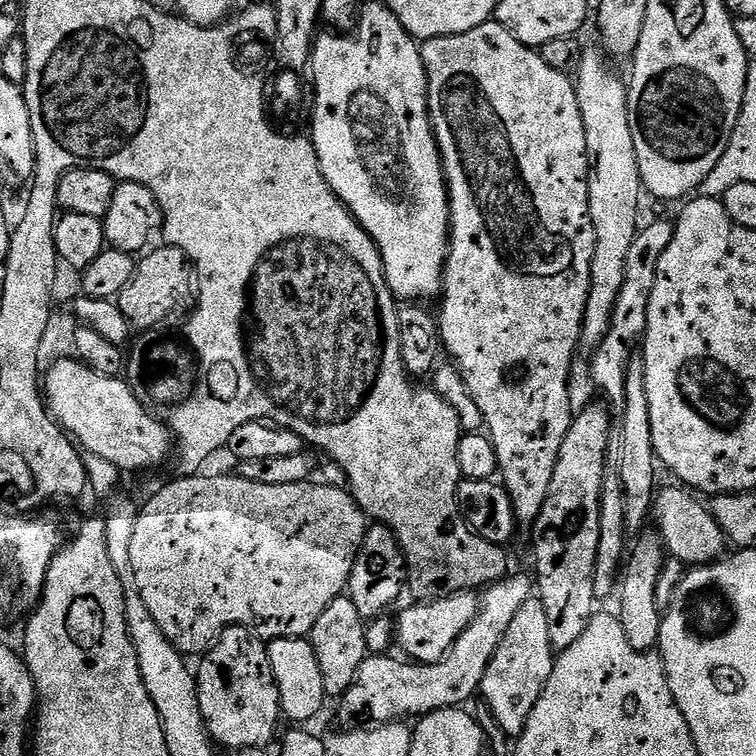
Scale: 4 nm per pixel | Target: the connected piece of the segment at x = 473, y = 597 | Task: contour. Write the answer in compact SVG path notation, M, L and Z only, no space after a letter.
M475 591L459 592L453 596L444 596L441 600L430 600L427 602L413 603L413 608L408 608L400 617L394 620L394 640L405 657L417 664L437 664L458 642L458 638L467 630L480 613L481 597Z

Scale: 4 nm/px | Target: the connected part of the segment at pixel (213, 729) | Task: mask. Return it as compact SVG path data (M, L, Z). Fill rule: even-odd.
M227 628L199 664L196 689L208 735L221 749L268 748L276 736L276 727L282 724L280 695L270 666L268 644L247 628Z

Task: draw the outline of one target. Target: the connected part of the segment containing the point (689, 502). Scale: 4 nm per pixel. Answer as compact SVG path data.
M661 487L654 501L654 522L656 520L658 524L656 526L667 555L673 560L681 560L685 566L711 564L712 561L721 559L726 552L726 537L713 518L709 505L687 487L675 487Z

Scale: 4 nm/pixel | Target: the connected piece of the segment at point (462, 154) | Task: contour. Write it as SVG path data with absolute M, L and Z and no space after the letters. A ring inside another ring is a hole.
M489 22L470 30L466 34L454 34L453 36L439 36L433 40L423 41L420 56L424 60L424 69L428 75L428 113L432 115L432 129L436 135L436 141L440 147L440 162L444 166L444 178L448 181L448 205L452 211L452 227L450 229L450 247L448 249L448 261L444 264L444 287L442 289L442 299L439 301L440 312L438 311L439 336L443 351L452 355L451 363L455 365L464 379L465 390L470 398L477 404L484 418L483 427L494 446L494 454L500 463L498 469L499 479L502 481L508 496L514 506L517 525L528 526L535 525L538 514L542 514L542 506L546 502L546 494L550 494L550 478L554 478L554 462L558 462L558 454L562 450L562 438L572 425L574 407L572 408L572 388L568 383L572 380L572 363L576 360L576 352L580 348L580 335L584 329L584 315L586 314L586 302L592 289L592 263L594 262L594 246L596 245L596 235L594 234L594 222L590 218L590 206L588 205L588 151L586 150L586 126L582 118L582 110L578 106L578 94L576 86L571 75L554 70L554 66L546 66L546 62L541 58L539 51L535 48L527 48L506 26L495 22Z

